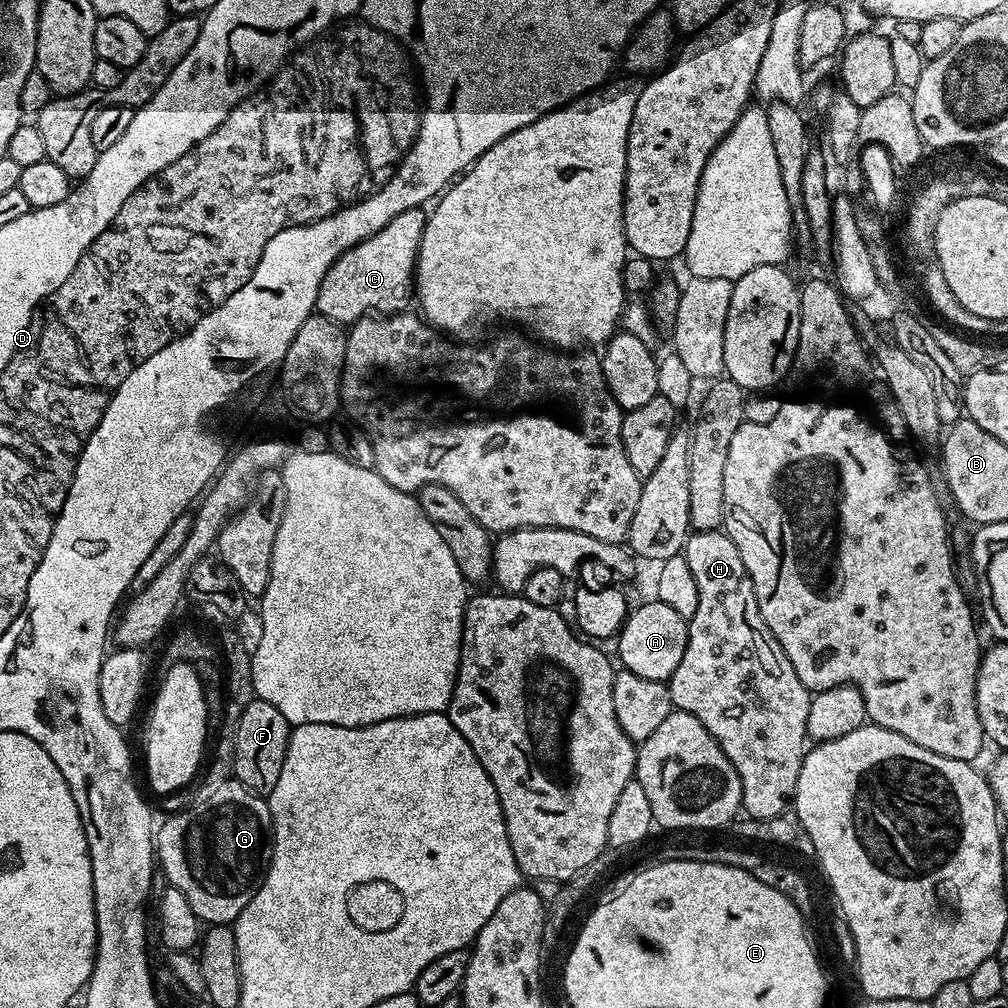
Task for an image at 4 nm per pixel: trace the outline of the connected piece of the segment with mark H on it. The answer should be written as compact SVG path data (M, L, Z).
M693 531L682 554L694 573L694 582L698 582L698 610L694 610L692 619L688 621L686 654L682 654L678 670L674 670L672 679L667 681L672 707L694 714L694 718L710 730L718 746L722 746L734 770L738 770L738 778L742 778L743 815L770 820L787 811L796 794L798 774L809 743L806 718L812 701L810 689L798 674L794 674L790 658L786 658L778 638L770 634L770 626L766 626L762 610L758 610L758 598L750 574L746 566L742 566L742 554L738 554L738 546L734 546L727 532Z

